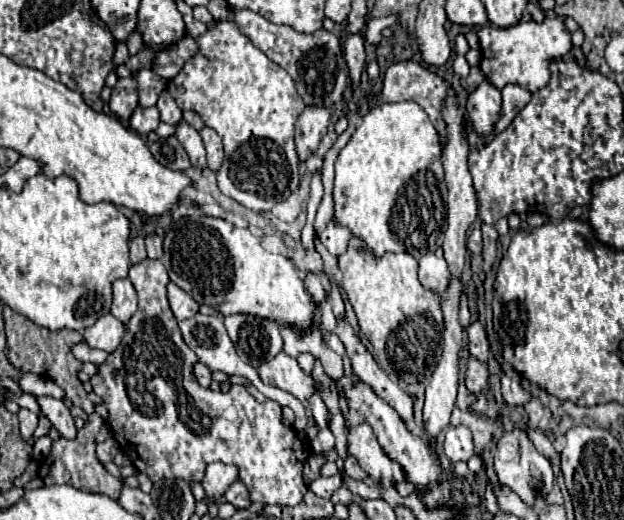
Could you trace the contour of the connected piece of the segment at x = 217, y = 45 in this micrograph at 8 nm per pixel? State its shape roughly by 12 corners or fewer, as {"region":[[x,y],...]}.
{"region":[[230,19],[170,79],[224,139],[218,187],[270,211],[298,187],[292,77]]}

